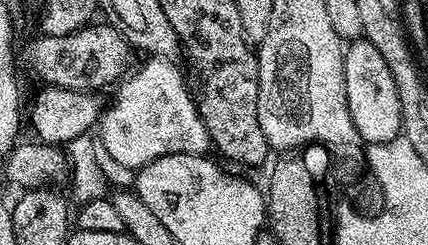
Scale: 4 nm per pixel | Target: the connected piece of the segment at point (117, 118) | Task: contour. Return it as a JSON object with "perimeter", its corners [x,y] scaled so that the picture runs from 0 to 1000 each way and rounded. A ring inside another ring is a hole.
{"perimeter":[[[376,233],[336,249],[343,253],[315,302],[308,294],[276,335],[269,400],[234,473],[227,559],[238,620],[304,698],[334,690],[397,624],[481,629],[495,604],[493,555],[414,265]]]}

